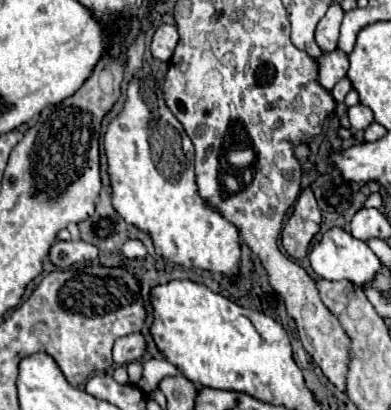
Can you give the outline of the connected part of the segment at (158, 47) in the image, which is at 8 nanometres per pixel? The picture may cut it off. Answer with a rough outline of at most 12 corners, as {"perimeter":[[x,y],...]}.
{"perimeter":[[158,26],[150,52],[168,62],[178,44],[176,26]]}

